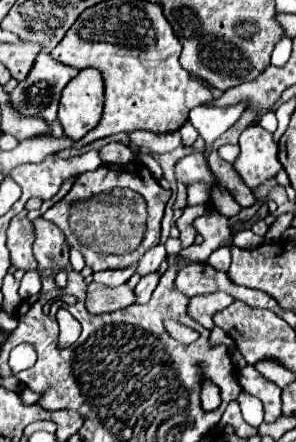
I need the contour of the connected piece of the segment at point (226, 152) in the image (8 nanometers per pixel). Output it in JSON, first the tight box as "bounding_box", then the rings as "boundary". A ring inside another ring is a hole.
{"bounding_box":[217,145,240,163],"boundary":[[[224,145],[217,150],[219,156],[229,163],[234,163],[240,153],[239,145]]]}

